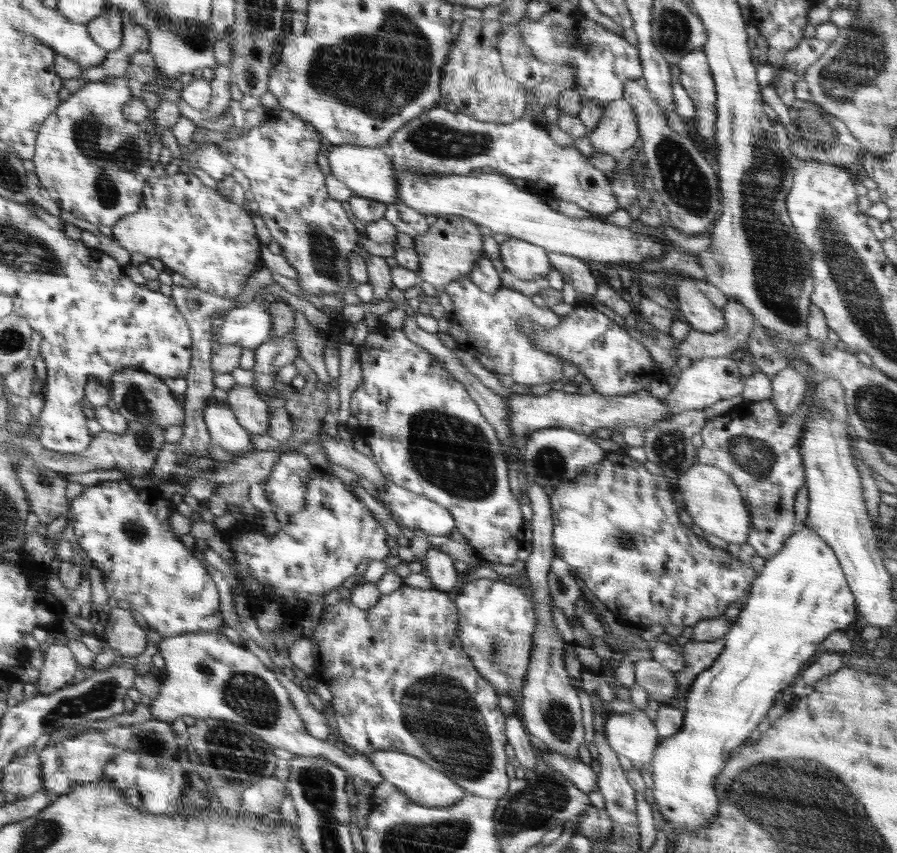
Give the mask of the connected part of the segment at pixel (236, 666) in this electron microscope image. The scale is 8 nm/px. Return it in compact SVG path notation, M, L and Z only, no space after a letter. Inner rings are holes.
M222 632L164 637L158 645L169 675L167 682L161 686L160 694L149 706L152 719L166 723L173 723L183 716L196 720L230 720L242 724L247 731L276 748L296 755L325 757L336 761L336 766L342 767L350 776L356 775L367 781L372 787L385 781L369 755L358 752L358 755L349 756L345 751L339 753L332 739L325 741L310 736L296 708L292 706L286 688L276 680L274 672L268 670L246 646L232 643Z

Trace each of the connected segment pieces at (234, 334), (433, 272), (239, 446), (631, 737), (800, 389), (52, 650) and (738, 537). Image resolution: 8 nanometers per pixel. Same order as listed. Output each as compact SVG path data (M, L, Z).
M260 299L251 301L244 307L234 307L227 312L225 322L213 332L211 341L218 348L227 344L239 344L255 349L272 334L272 317L267 305Z
M442 214L436 218L436 222L429 226L426 235L414 237L414 250L420 257L417 278L432 284L437 290L442 290L453 280L468 275L478 260L486 256L486 252L483 248L481 228L476 223L457 215Z
M212 400L203 415L212 441L233 453L254 454L252 434L239 423L230 406L223 401Z
M611 712L604 724L604 737L614 752L626 756L638 770L651 769L654 749L662 740L654 722L635 712L631 716Z
M787 366L771 378L769 399L775 404L781 416L792 414L803 402L807 392L807 378L793 368Z
M54 641L44 650L44 664L34 680L38 695L48 695L67 687L75 679L79 662L67 644Z
M695 463L674 481L677 482L677 488L682 495L681 512L689 514L692 522L700 530L716 538L722 538L727 543L741 545L747 542L751 529L751 511L729 474L711 465Z

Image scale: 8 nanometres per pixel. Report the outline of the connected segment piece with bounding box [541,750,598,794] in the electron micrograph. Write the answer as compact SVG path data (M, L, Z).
M548 750L541 752L541 758L555 770L558 776L567 778L582 793L598 791L598 777L590 765L582 763L579 758L570 758Z

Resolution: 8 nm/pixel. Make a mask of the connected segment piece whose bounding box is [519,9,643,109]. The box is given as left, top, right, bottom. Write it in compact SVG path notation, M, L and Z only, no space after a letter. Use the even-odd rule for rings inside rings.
M550 9L538 20L530 21L526 15L519 20L519 33L522 42L529 46L531 53L543 64L545 73L552 73L569 64L573 66L573 89L580 93L582 100L597 100L600 106L611 103L619 95L623 85L629 80L637 80L642 76L643 70L639 57L639 49L630 45L624 37L606 29L604 25L594 22L584 14L578 12L566 15L558 9Z

